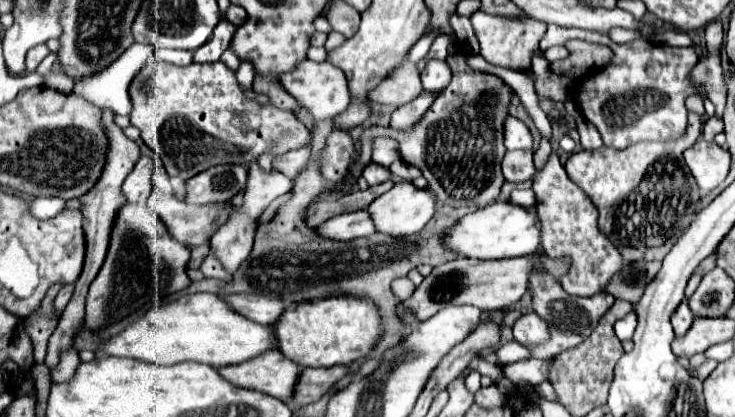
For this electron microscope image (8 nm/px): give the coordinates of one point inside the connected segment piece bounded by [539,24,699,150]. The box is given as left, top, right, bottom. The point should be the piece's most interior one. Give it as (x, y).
(639, 96)

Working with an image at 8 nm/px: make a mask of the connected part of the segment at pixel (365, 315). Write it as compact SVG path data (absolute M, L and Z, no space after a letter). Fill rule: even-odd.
M331 296L311 302L299 302L285 308L285 316L271 326L273 336L277 336L277 350L289 356L295 364L305 366L339 366L353 360L365 358L381 336L381 322L377 306L365 298Z

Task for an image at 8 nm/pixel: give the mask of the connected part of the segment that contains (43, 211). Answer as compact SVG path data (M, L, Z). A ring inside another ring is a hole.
M33 198L29 212L37 220L47 220L51 216L57 216L63 210L63 204L63 198Z

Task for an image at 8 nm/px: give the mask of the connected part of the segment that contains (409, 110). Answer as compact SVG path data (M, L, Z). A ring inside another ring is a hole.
M421 92L421 96L417 100L411 100L409 104L403 104L393 112L391 126L395 126L397 130L399 128L401 130L411 128L417 122L417 118L421 118L427 112L427 108L433 104L433 100L435 100L435 96L429 96L427 92Z

